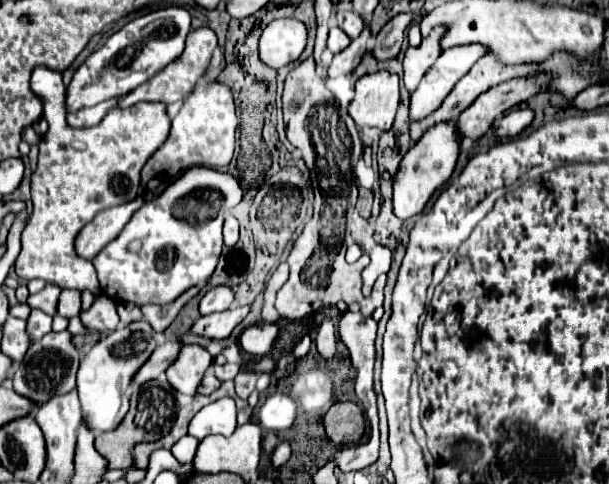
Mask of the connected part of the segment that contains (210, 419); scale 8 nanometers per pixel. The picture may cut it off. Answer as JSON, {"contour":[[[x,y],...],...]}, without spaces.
{"contour":[[[223,397],[207,407],[203,407],[189,423],[189,435],[205,439],[207,435],[231,435],[237,427],[235,421],[235,401]]]}

